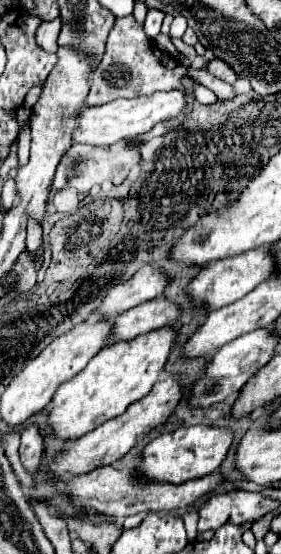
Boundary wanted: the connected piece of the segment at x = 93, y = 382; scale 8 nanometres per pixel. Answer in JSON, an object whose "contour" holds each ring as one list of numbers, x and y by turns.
{"contour":[[164,326,144,336,114,342,102,348,80,374,62,384,54,394,52,408,48,406,52,432,60,438,80,438,108,418,120,416,132,402,144,398,152,390,158,376,164,372,176,340,178,332,172,326]]}

